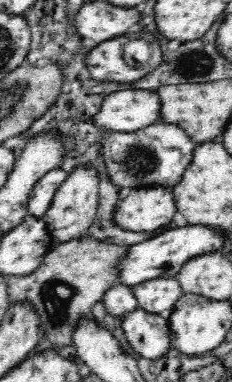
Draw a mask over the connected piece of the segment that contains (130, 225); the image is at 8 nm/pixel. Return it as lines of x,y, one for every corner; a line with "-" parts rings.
163,185
135,187
124,192
115,208
115,221
123,230
151,232
170,222
177,214
173,188

